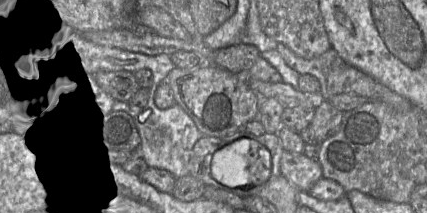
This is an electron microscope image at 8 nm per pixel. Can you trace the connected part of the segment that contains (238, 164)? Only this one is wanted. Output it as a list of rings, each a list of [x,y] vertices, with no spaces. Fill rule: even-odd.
[[[237,139],[215,151],[210,177],[227,187],[263,185],[271,176],[269,150],[252,139]]]

